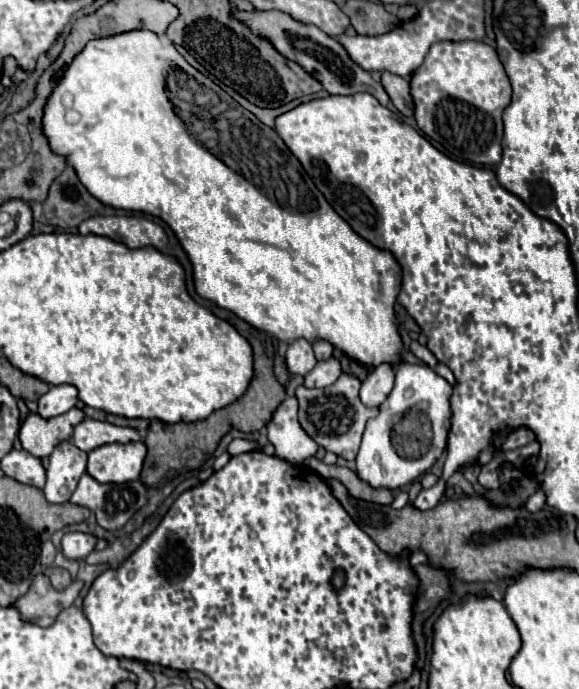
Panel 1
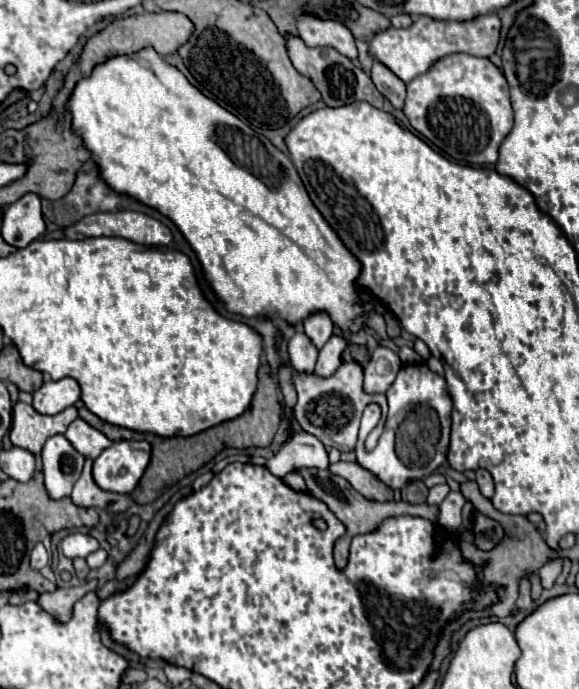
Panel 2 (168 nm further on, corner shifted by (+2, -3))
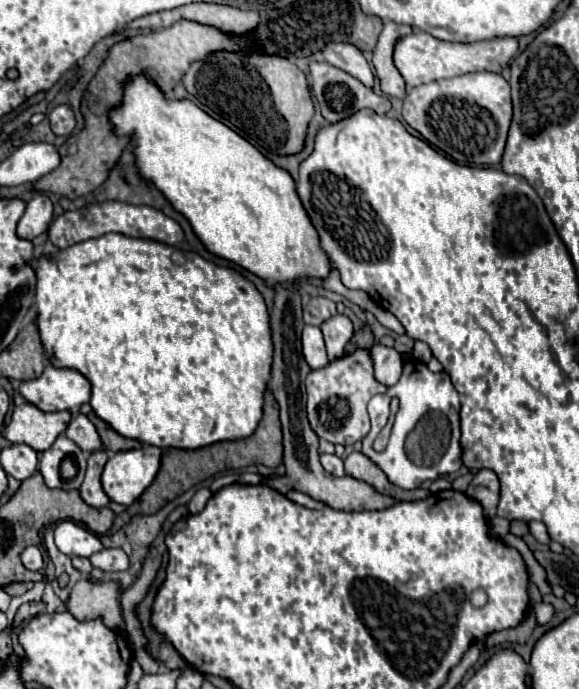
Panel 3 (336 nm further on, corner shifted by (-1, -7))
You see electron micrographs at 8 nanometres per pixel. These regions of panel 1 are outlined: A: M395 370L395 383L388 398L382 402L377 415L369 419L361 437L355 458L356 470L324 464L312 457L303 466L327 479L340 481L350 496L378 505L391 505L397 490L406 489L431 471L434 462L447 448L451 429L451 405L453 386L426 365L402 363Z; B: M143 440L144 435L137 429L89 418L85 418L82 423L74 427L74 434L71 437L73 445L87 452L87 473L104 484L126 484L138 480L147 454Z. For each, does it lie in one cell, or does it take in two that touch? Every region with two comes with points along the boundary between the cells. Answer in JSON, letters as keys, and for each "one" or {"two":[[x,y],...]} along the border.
{"A":{"two":[[355,471],[355,474],[370,486],[389,489],[393,493]]},"B":{"two":[[142,441],[125,443],[114,441],[96,446],[87,452]]}}

